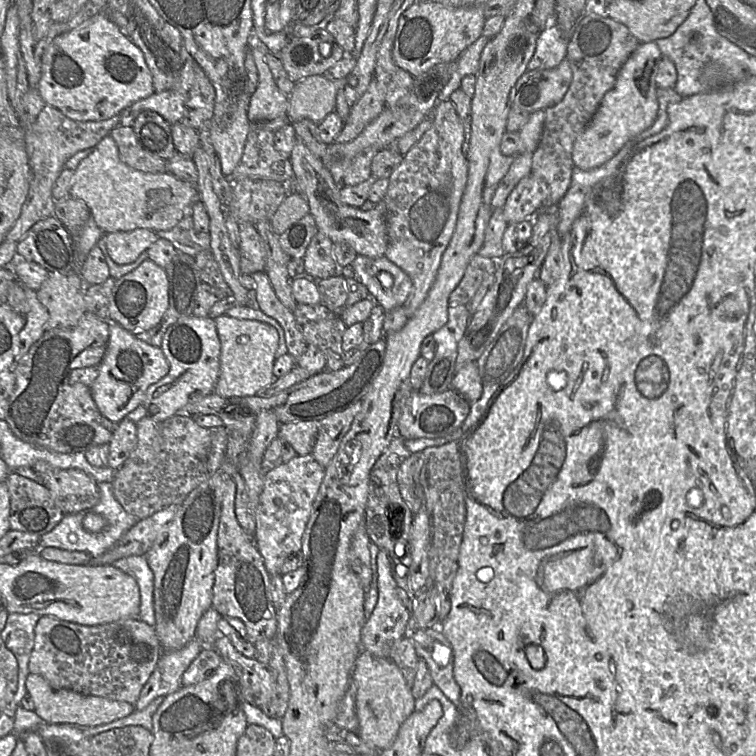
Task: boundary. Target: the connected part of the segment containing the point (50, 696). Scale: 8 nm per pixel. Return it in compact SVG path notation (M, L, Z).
M29 673L27 676L25 687L28 696L34 703L34 711L45 723L49 724L98 726L126 717L134 711L134 704L58 688L34 673Z

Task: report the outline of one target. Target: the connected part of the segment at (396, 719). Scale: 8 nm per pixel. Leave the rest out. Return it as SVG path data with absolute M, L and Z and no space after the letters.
M368 652L358 654L351 682L356 686L355 711L359 721L356 733L365 745L376 752L387 750L402 723L415 709L416 699L411 691L413 682L409 682L392 661L376 658Z

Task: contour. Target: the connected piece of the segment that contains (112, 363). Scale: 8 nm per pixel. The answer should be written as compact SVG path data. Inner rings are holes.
M111 322L106 352L98 367L99 374L90 386L91 394L100 413L116 423L142 405L148 387L169 372L169 363L160 347L138 339L132 332Z

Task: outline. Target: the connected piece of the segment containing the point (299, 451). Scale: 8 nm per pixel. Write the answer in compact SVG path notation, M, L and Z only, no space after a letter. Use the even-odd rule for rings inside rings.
M317 421L283 423L280 424L278 437L293 448L297 455L304 456L312 452L318 428Z

